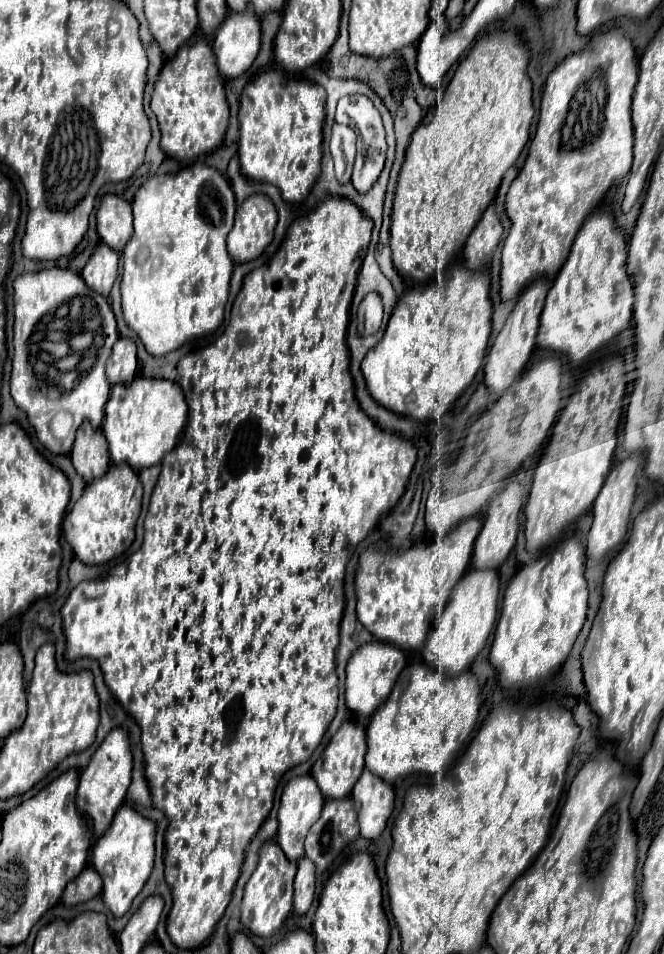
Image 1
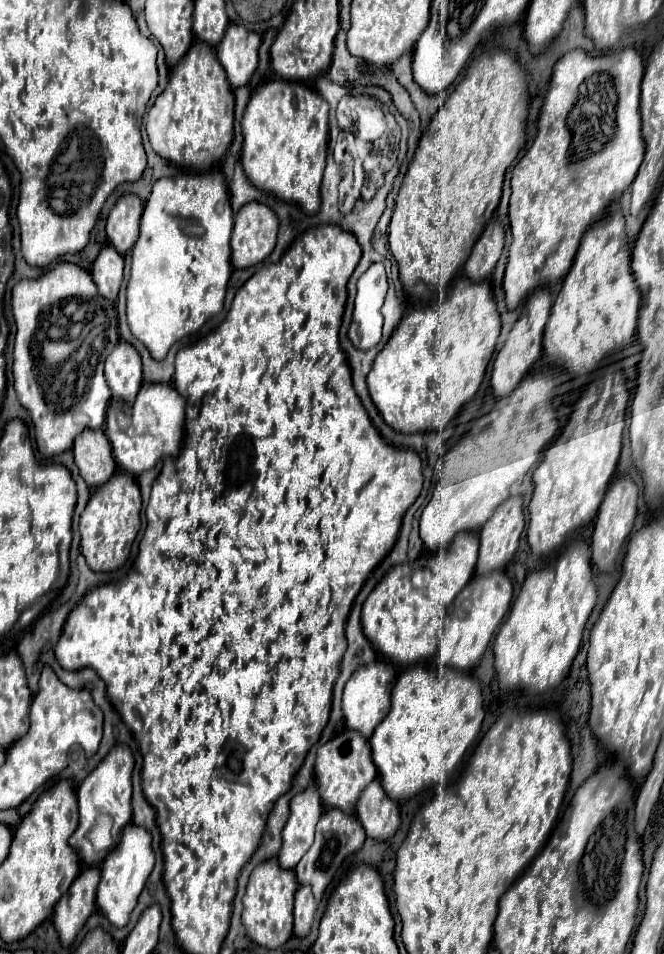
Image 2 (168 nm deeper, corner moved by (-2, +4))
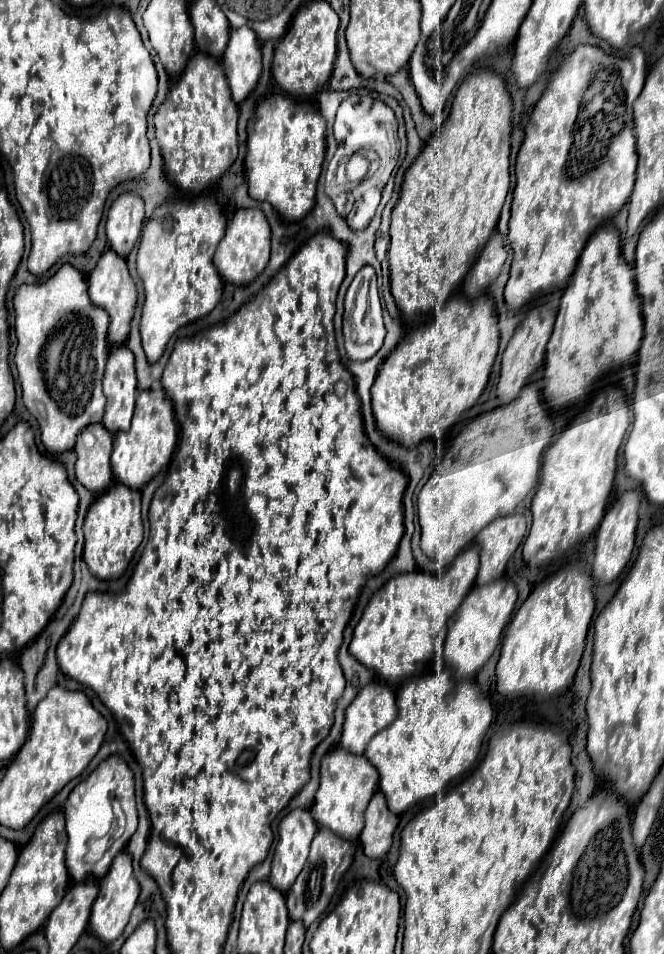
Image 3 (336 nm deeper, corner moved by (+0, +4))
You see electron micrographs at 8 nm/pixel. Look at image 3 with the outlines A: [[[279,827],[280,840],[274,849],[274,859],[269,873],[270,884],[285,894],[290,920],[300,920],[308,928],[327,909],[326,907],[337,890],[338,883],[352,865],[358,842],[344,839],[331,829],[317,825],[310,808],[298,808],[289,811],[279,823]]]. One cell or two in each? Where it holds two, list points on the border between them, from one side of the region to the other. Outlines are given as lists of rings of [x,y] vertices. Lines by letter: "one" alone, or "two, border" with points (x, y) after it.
A: two, border (319, 826), (312, 838), (303, 866), (291, 886), (284, 893)

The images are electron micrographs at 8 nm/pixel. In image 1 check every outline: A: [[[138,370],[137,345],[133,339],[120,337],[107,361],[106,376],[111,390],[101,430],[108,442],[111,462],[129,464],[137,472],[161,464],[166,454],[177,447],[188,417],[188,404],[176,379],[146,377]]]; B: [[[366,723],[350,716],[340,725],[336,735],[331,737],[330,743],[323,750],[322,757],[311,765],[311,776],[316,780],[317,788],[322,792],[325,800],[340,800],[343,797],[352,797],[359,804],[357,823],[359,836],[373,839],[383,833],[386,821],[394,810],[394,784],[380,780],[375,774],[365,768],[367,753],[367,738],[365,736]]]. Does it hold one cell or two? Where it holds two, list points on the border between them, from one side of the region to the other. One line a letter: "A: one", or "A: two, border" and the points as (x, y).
A: two, border (138, 373), (127, 383), (117, 382), (111, 386)
B: two, border (365, 768), (353, 785), (351, 795)

